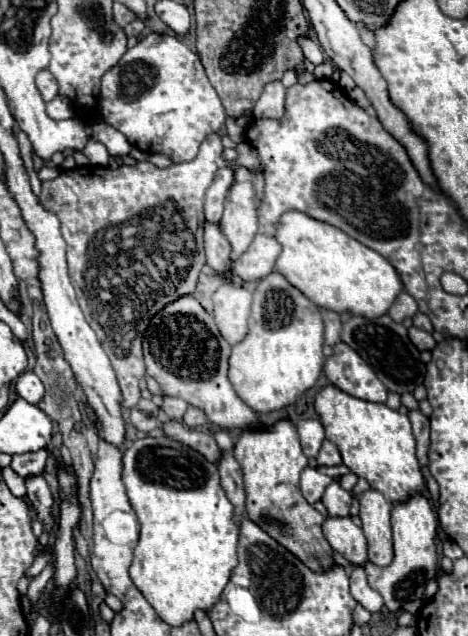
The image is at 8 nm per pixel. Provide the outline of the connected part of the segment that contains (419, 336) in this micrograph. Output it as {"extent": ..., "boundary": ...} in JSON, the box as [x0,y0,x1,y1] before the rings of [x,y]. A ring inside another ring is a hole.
{"extent":[409,326,435,350],"boundary":[[[411,326],[411,328],[409,328],[409,338],[411,338],[411,342],[413,342],[419,350],[433,350],[433,348],[435,348],[433,336],[431,336],[429,332],[421,330],[421,328]]]}

